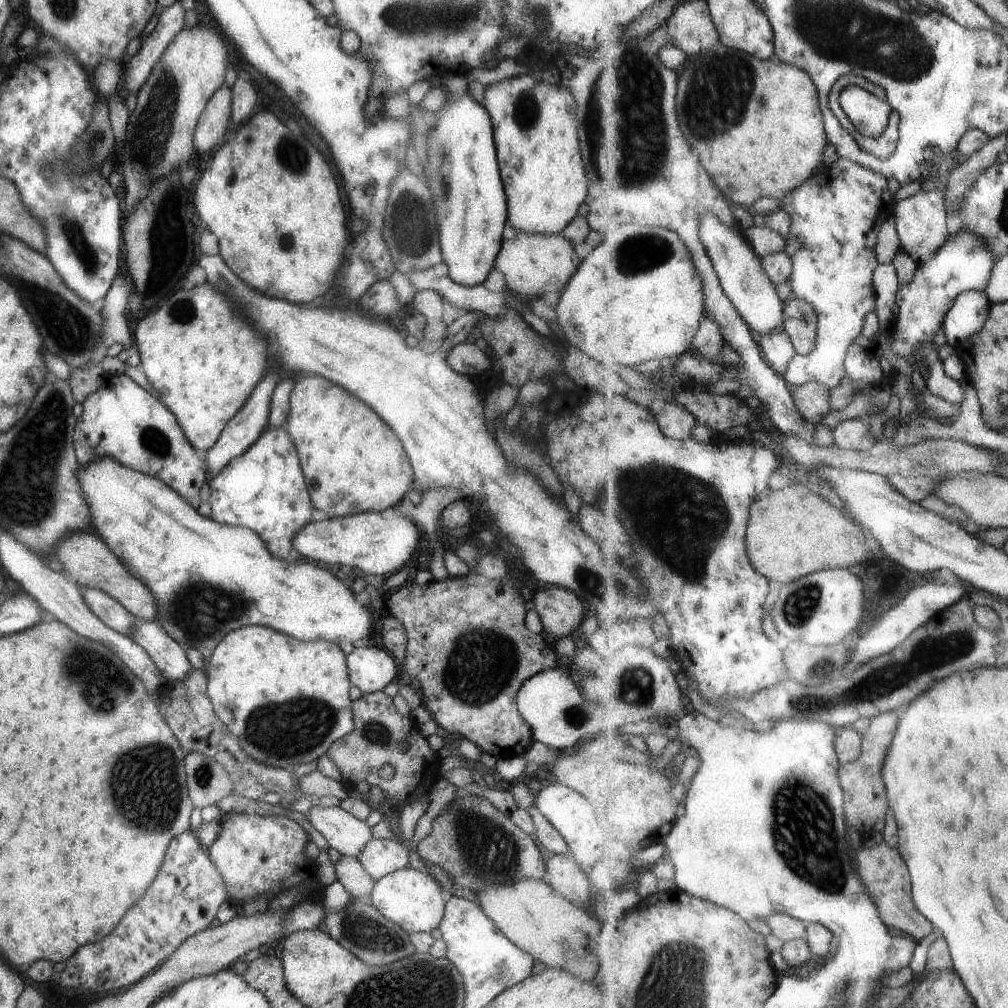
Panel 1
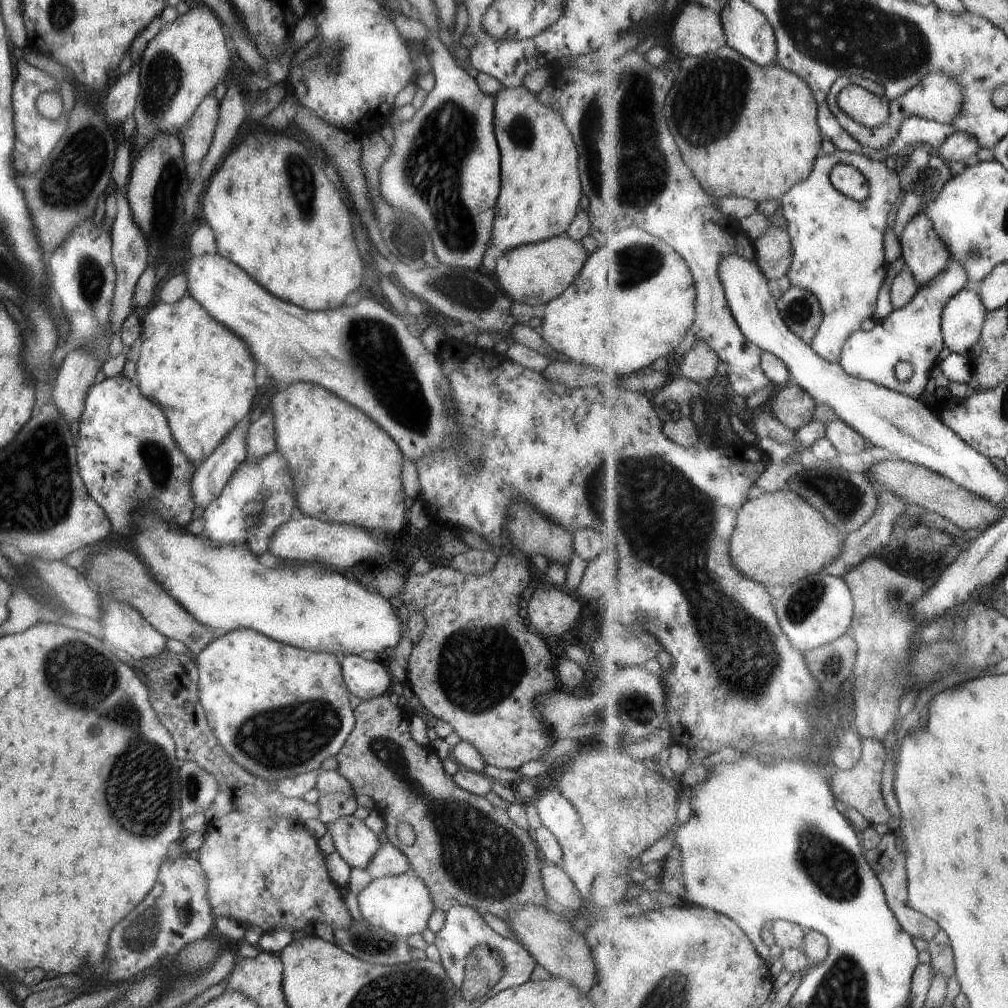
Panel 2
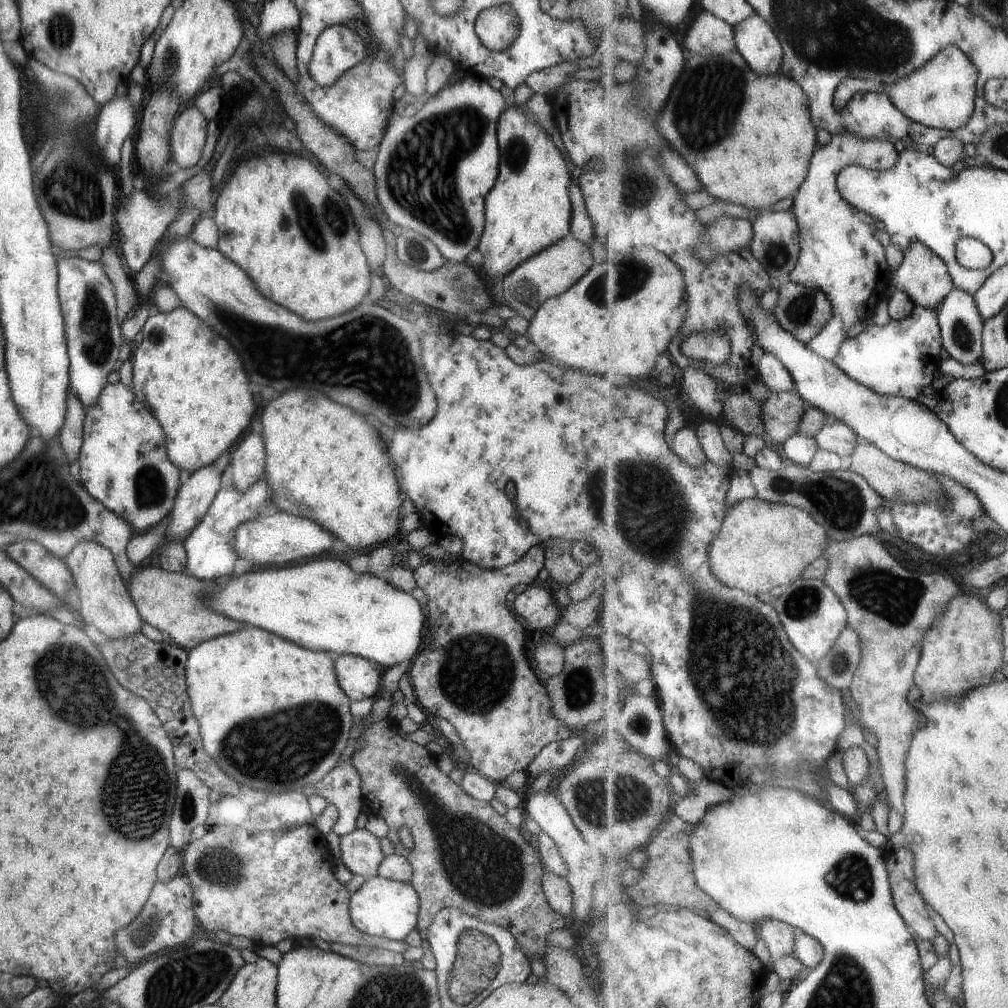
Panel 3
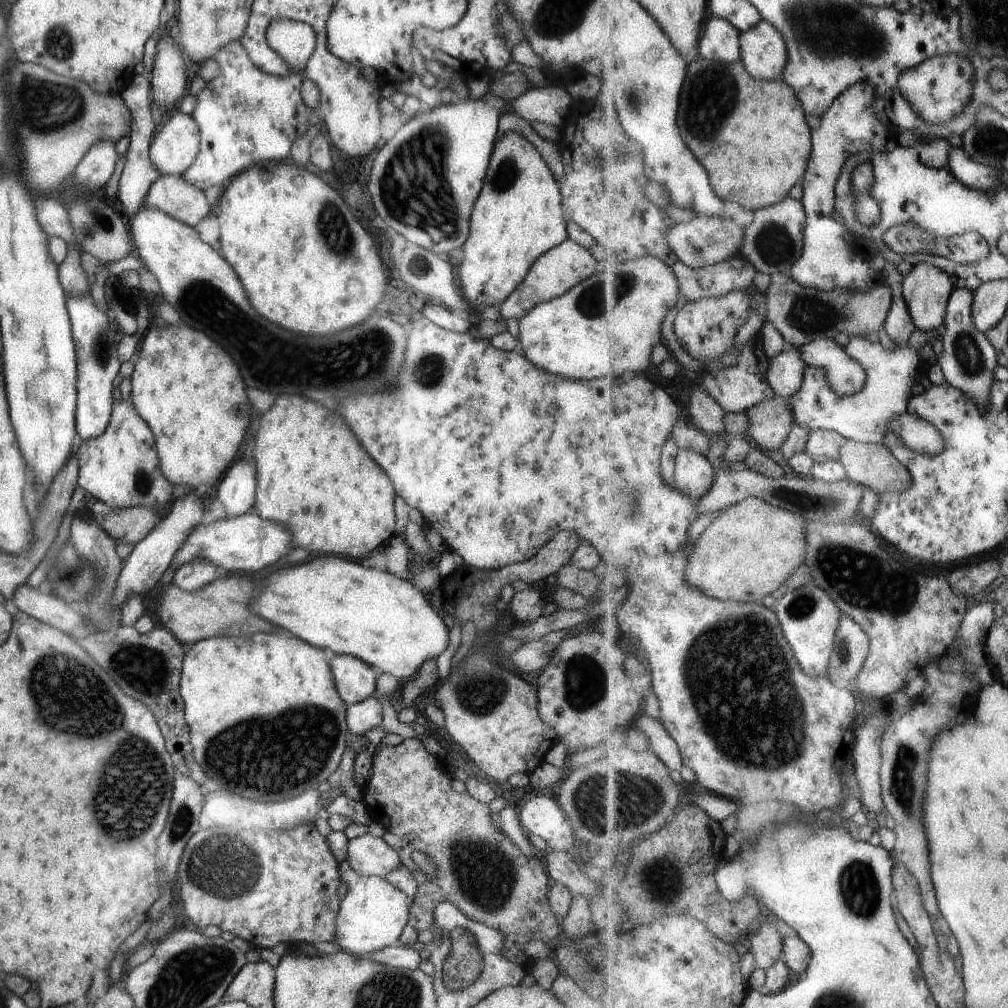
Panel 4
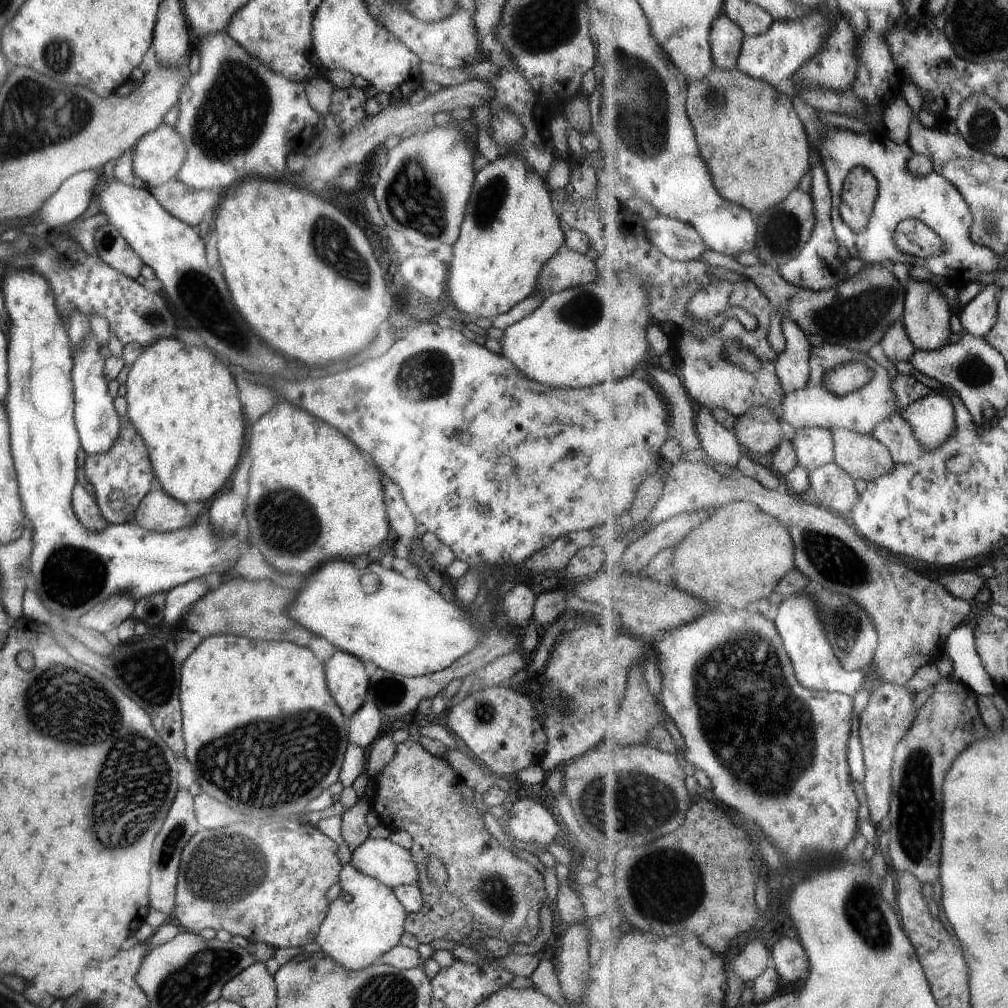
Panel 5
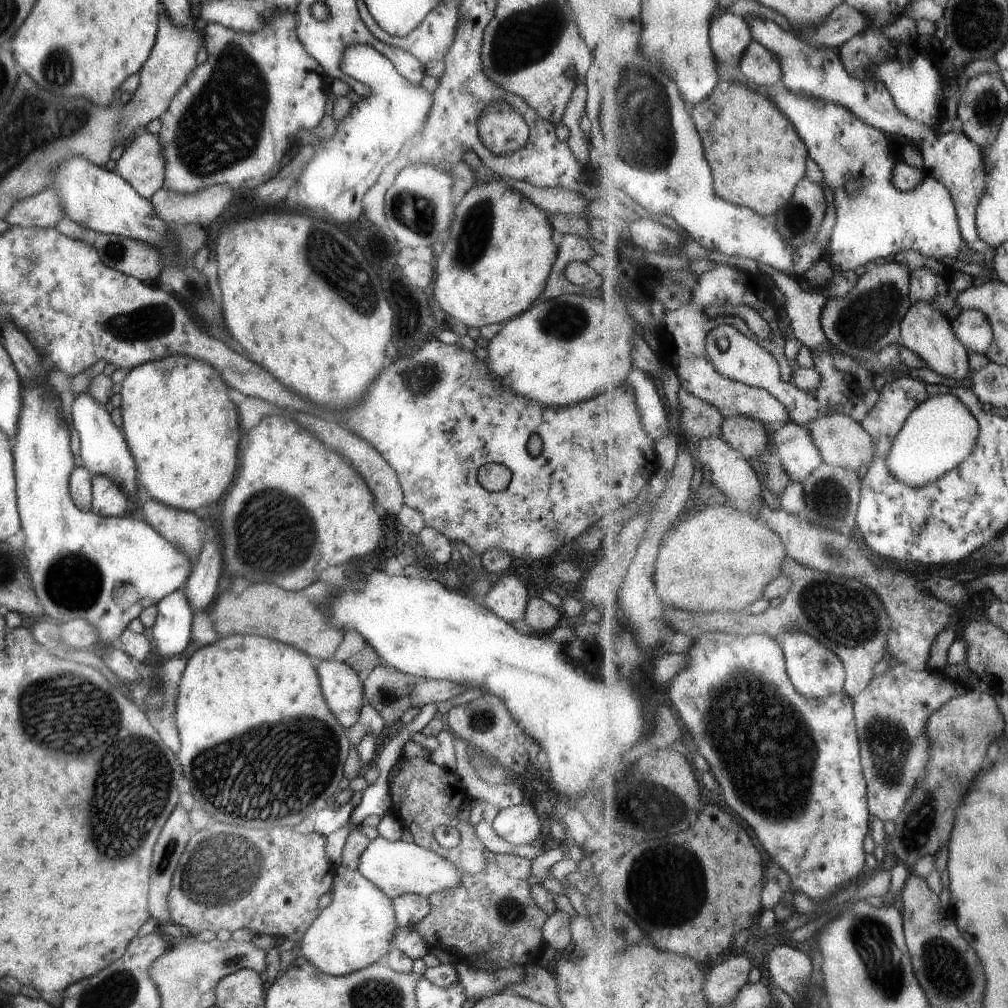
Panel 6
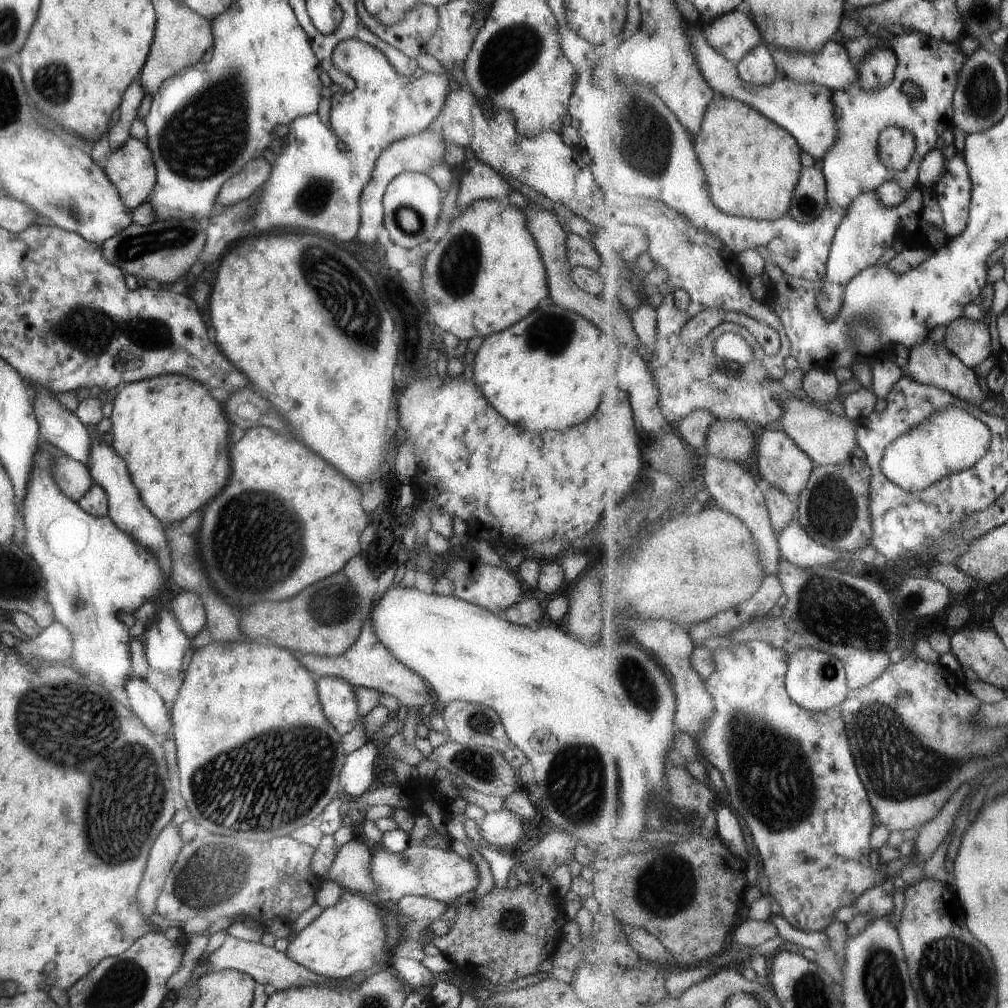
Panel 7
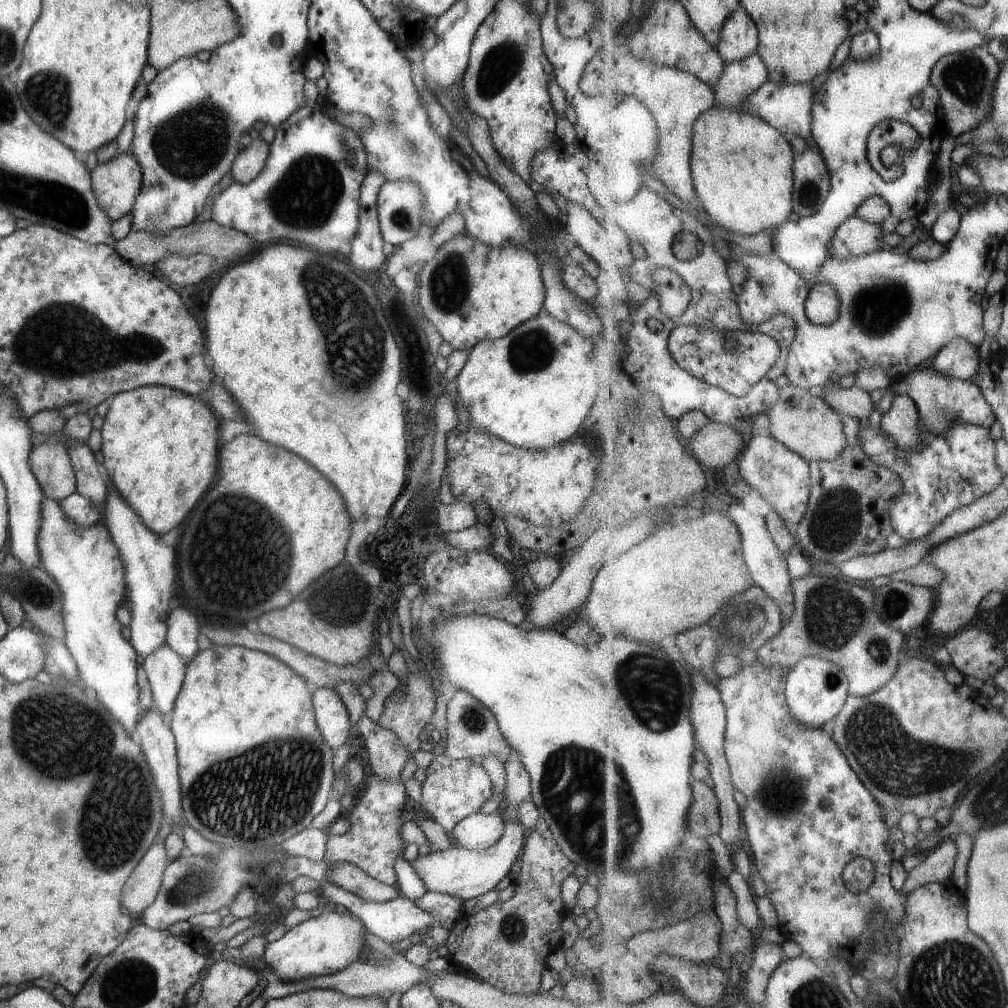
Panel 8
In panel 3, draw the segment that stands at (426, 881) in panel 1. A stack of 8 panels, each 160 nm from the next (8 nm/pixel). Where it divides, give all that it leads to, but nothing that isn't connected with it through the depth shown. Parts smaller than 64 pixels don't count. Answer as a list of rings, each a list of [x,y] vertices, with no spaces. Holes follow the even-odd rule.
[[[375,875],[350,895],[348,913],[352,925],[357,930],[372,937],[401,941],[410,931],[416,928],[418,913],[418,896],[410,882],[394,881]]]

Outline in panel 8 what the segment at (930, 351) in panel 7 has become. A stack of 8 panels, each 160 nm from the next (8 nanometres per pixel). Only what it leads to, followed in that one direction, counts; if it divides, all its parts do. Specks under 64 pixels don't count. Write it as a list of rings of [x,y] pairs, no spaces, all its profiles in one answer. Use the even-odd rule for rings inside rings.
[[[917,365],[906,377],[893,381],[890,390],[897,395],[910,396],[919,409],[921,422],[936,435],[946,433],[955,422],[968,422],[989,429],[997,419],[991,403],[987,402],[986,395],[977,383],[970,379],[945,376],[933,367]]]

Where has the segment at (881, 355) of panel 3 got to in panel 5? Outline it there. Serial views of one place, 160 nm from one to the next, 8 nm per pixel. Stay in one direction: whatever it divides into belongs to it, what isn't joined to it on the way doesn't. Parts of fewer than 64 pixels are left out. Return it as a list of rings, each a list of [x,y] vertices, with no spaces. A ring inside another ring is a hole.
[[[827,343],[820,347],[811,347],[807,351],[810,353],[809,382],[801,390],[786,393],[783,401],[782,418],[795,429],[811,427],[830,430],[847,429],[859,434],[871,435],[879,423],[885,422],[900,410],[899,405],[896,405],[895,389],[891,374],[887,372],[887,366],[881,366],[868,353],[852,351],[840,345],[830,347]],[[851,361],[864,362],[874,370],[874,376],[863,388],[845,396],[837,396],[824,385],[824,378],[829,369]],[[931,394],[902,410],[900,415],[910,424],[924,449],[933,450],[947,441],[956,427],[954,404],[943,395]]]

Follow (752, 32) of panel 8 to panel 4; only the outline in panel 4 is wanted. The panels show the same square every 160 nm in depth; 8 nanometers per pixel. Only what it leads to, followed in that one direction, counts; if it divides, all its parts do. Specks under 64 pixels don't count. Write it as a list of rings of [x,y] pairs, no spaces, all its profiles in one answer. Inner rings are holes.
[[[713,16],[704,28],[698,48],[699,56],[722,63],[739,62],[742,60],[741,37],[742,32],[727,19]]]

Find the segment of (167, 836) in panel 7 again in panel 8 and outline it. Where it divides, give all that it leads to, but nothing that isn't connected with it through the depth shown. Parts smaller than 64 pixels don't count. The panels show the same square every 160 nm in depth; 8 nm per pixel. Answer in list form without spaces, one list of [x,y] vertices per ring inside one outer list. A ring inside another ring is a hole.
[[[155,840],[122,886],[120,899],[123,910],[136,918],[153,902],[162,881],[163,871],[169,863],[163,841]]]

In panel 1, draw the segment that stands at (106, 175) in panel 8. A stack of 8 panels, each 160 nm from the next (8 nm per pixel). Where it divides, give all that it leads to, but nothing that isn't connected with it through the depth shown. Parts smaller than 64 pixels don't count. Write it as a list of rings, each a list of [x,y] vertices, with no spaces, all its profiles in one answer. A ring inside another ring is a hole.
[[[223,84],[219,86],[207,100],[203,110],[199,112],[191,146],[197,158],[213,150],[219,136],[226,136],[229,130],[229,102],[231,102],[230,89]]]

